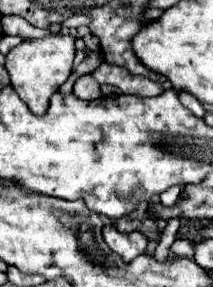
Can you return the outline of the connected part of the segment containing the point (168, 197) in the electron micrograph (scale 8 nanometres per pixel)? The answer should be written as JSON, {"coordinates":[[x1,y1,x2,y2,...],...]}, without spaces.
{"coordinates":[[172,186,159,196,159,201,163,205,170,207,176,203,181,192,180,186]]}

